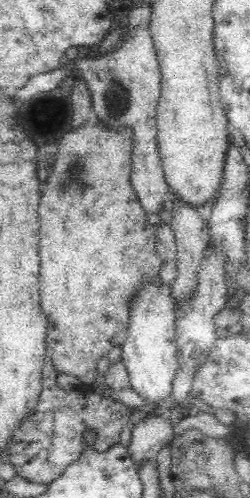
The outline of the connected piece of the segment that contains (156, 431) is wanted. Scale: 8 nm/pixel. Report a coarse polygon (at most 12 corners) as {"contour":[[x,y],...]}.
{"contour":[[170,416],[132,427],[127,450],[137,471],[173,437]]}

